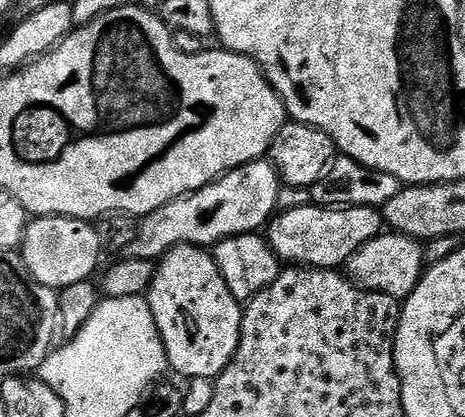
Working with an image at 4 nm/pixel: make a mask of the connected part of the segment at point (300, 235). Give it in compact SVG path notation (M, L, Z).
M314 203L296 209L284 209L270 222L265 236L271 243L271 249L279 257L280 262L294 263L299 267L310 267L312 269L338 270L346 266L348 259L356 253L369 239L379 236L384 228L382 212L379 209L369 207L328 207Z

